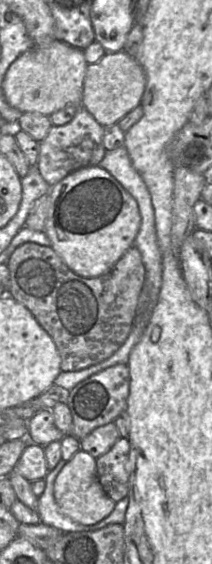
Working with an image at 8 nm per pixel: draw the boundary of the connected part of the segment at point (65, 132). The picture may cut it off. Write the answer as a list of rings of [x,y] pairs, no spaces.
[[[83,107],[74,118],[60,126],[52,125],[46,137],[40,141],[38,169],[50,186],[54,186],[68,174],[83,167],[99,165],[106,149],[103,143],[104,127]]]

